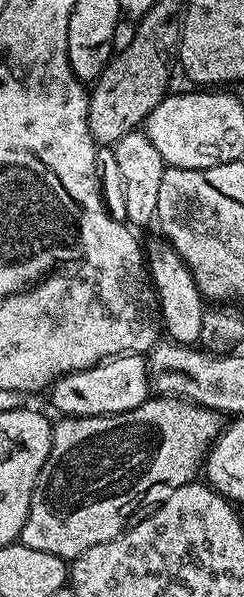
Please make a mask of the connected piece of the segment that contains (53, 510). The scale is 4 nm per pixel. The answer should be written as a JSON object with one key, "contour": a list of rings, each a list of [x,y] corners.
{"contour":[[[155,395],[153,398],[147,398],[140,406],[136,406],[132,410],[121,412],[120,414],[112,414],[111,416],[62,416],[59,421],[59,424],[57,421],[53,425],[50,453],[40,470],[40,474],[36,478],[36,486],[32,494],[28,518],[22,527],[20,543],[32,550],[44,550],[45,552],[51,552],[63,558],[79,556],[84,550],[88,550],[92,546],[100,546],[100,542],[108,542],[112,538],[116,538],[121,532],[126,531],[127,528],[131,527],[132,521],[135,519],[134,511],[145,500],[153,498],[153,488],[158,492],[163,491],[162,493],[165,493],[167,490],[173,490],[191,483],[197,477],[194,476],[197,472],[199,475],[211,443],[220,435],[224,427],[224,416],[221,412],[217,412],[211,408],[205,408],[199,404],[193,404],[190,400],[179,400],[177,396],[159,395]]]}

